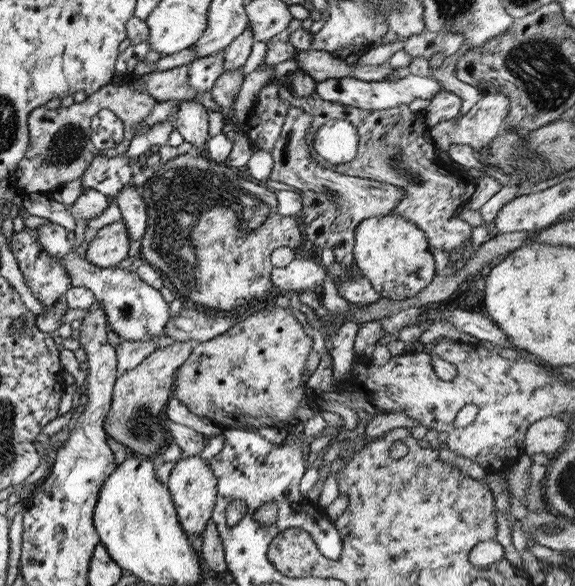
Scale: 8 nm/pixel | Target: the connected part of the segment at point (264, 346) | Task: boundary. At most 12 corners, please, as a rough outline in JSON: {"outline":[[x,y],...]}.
{"outline":[[262,304],[196,343],[174,397],[221,430],[288,426],[314,338]]}

